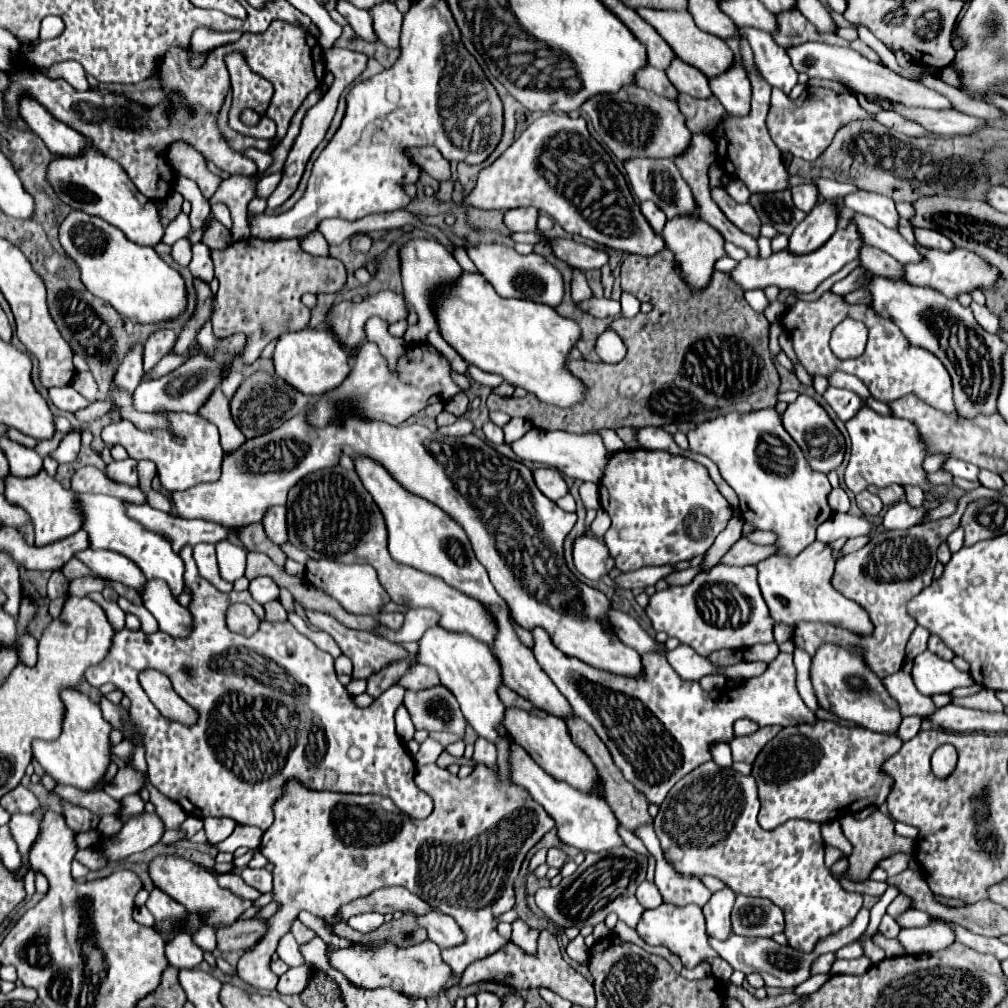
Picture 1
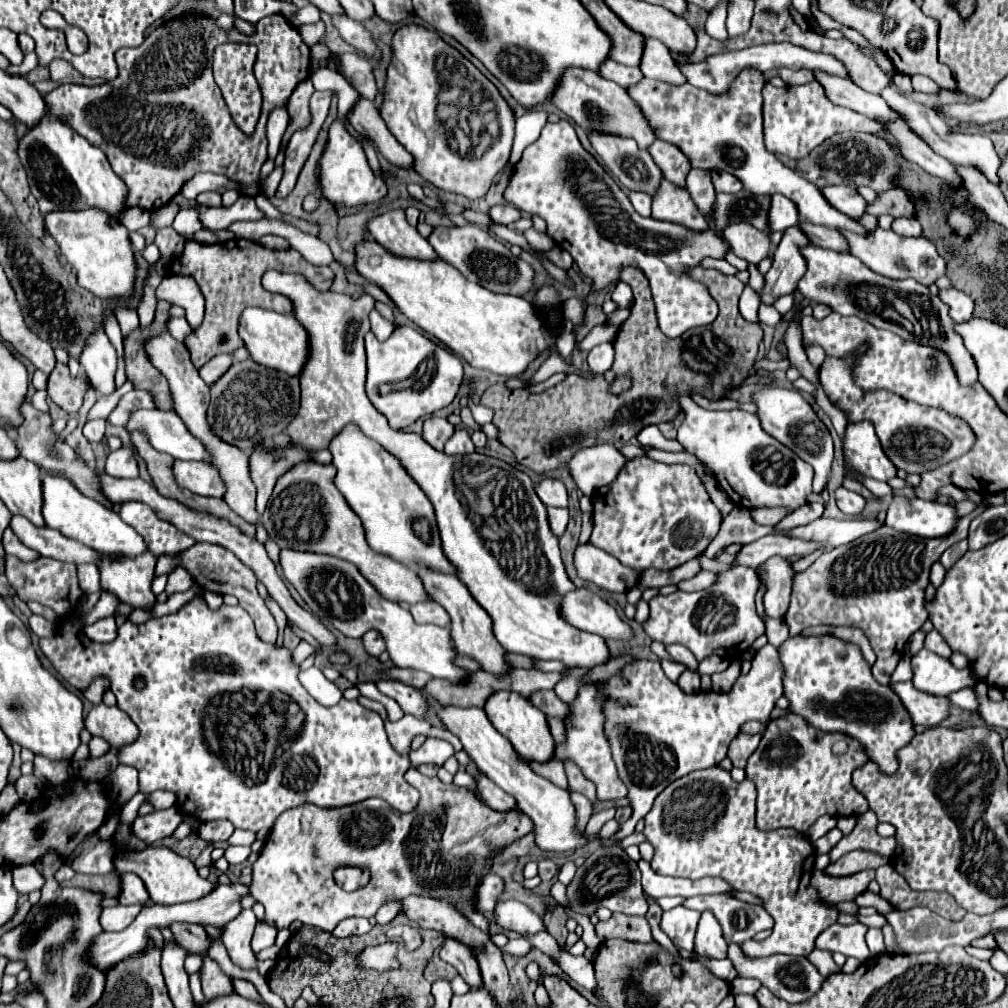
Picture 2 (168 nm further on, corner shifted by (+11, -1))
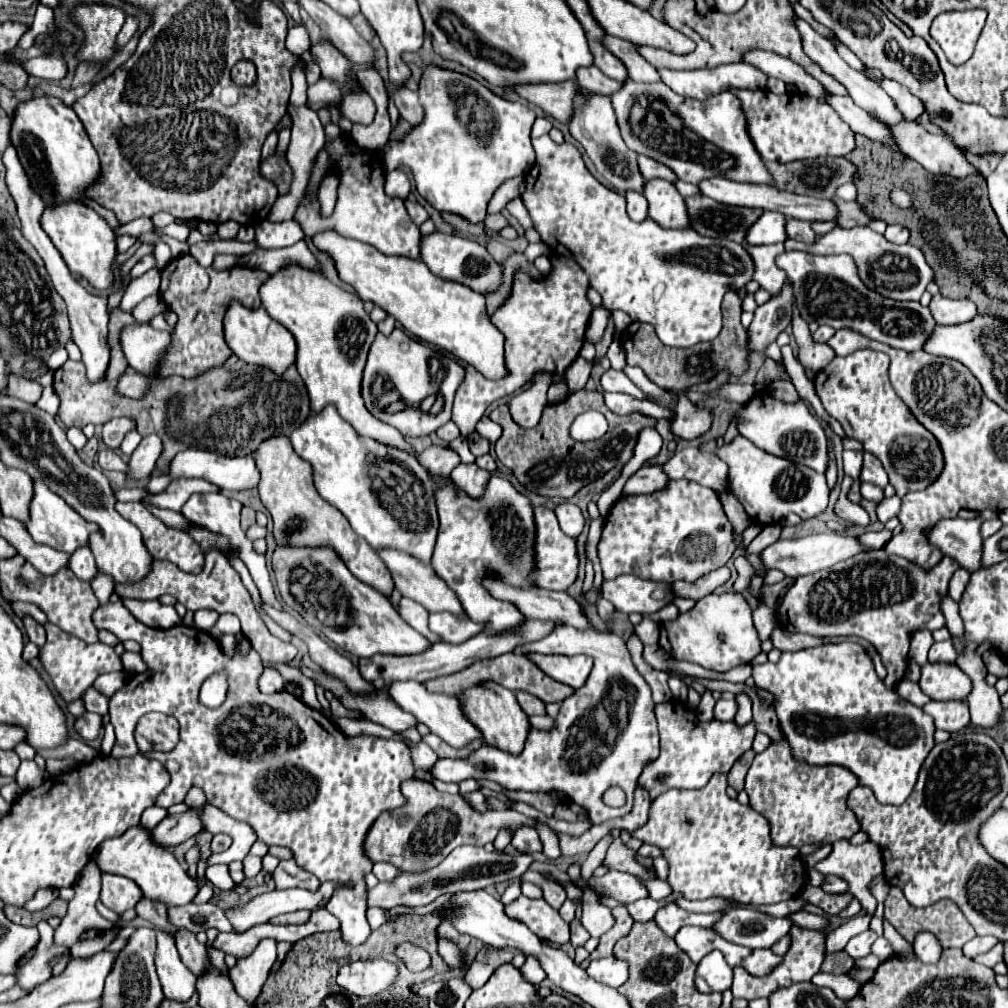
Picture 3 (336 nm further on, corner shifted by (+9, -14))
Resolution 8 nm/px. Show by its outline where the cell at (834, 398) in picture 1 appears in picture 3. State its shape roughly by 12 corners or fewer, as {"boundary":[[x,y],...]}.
{"boundary":[[844,450],[844,472],[858,480],[856,470],[862,466],[862,452]]}

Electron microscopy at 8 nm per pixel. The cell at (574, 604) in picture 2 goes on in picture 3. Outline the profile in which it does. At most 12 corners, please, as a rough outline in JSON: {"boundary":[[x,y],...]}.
{"boundary":[[486,578],[494,598],[514,602],[526,618],[592,628],[566,592],[518,590]]}

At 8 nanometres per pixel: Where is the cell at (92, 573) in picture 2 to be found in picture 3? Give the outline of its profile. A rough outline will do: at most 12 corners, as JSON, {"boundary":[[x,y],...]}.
{"boundary":[[88,546],[70,556],[70,570],[84,582],[98,574]]}

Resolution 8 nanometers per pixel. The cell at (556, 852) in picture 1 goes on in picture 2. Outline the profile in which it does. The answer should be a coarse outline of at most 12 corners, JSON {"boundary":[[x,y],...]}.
{"boundary":[[552,859],[538,861],[538,877],[552,881],[558,865]]}

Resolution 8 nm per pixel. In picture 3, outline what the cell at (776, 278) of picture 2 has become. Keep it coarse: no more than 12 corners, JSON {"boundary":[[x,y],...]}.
{"boundary":[[794,288],[778,294],[756,308],[748,328],[752,352],[790,324]]}

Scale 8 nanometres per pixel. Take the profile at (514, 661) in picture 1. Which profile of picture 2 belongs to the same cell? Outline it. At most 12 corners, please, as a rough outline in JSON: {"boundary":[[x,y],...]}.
{"boundary":[[416,567],[428,597],[452,617],[458,653],[510,671],[492,619],[456,575]]}

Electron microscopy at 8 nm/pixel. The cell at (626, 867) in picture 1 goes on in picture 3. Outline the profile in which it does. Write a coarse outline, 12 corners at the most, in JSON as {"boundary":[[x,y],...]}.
{"boundary":[[674,902],[660,908],[654,922],[666,936],[686,924],[710,928],[720,914],[696,914]]}

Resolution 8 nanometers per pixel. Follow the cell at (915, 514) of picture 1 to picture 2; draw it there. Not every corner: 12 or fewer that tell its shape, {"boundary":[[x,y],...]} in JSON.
{"boundary":[[894,497],[886,525],[916,537],[956,529],[954,501]]}

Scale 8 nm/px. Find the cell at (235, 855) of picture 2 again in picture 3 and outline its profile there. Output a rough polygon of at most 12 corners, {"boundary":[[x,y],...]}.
{"boundary":[[260,856],[244,858],[244,876],[254,878],[262,870]]}

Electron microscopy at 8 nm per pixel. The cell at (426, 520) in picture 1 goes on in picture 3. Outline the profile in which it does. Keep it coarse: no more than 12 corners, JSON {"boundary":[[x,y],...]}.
{"boundary":[[334,406],[290,434],[318,494],[376,552],[430,564],[438,514],[412,454]]}

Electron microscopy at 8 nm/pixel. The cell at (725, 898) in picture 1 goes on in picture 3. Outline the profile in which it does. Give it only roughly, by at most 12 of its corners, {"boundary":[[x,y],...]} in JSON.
{"boundary":[[722,952],[706,954],[696,970],[700,992],[730,988],[732,968]]}

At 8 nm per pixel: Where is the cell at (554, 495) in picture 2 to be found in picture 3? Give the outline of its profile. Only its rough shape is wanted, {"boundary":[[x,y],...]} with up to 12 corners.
{"boundary":[[572,502],[554,510],[564,534],[576,538],[584,516]]}

